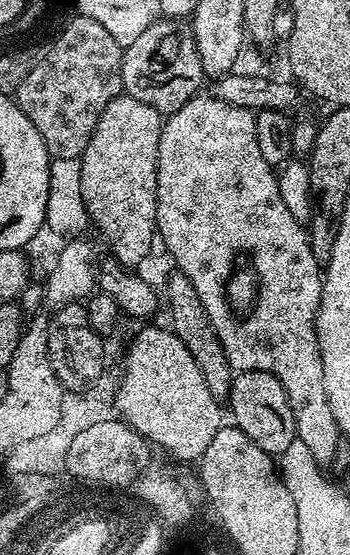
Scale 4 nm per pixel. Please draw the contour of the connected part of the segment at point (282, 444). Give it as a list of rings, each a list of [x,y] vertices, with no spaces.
[[[242,370],[234,373],[228,409],[233,413],[232,425],[251,436],[251,440],[255,440],[255,444],[259,444],[259,448],[263,448],[263,452],[270,456],[280,456],[287,452],[288,446],[297,439],[295,416],[291,412],[287,392],[283,392],[283,384],[279,384],[271,372]]]

